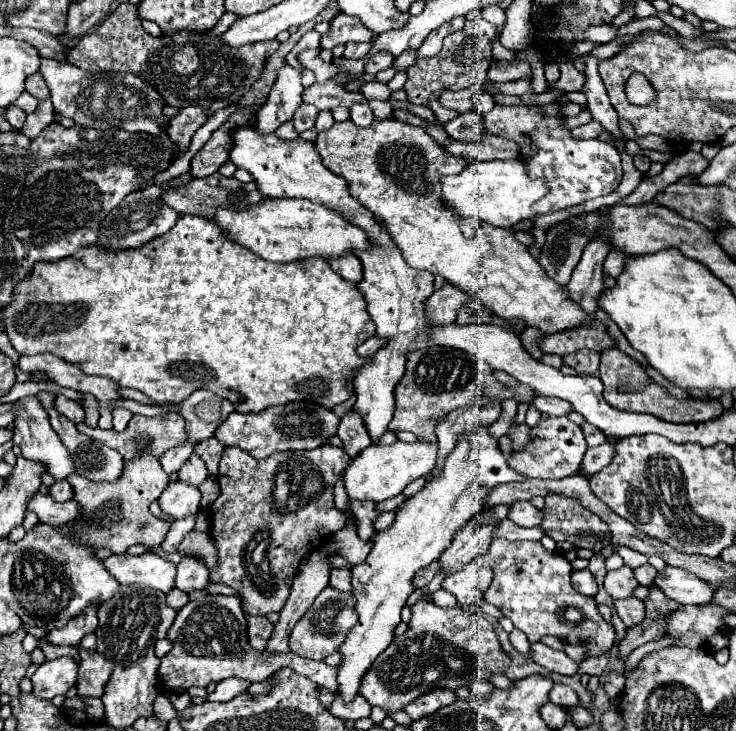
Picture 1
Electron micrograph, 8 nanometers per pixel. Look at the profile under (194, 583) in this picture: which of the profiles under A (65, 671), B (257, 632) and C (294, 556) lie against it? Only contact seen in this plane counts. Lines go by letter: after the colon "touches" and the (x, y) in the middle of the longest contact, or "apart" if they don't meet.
A: apart
B: apart
C: touches (208, 576)

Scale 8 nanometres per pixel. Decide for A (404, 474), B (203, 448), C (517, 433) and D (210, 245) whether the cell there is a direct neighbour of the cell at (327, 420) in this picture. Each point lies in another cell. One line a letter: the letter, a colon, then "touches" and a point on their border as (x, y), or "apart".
A: apart
B: touches (219, 440)
C: apart
D: touches (284, 403)

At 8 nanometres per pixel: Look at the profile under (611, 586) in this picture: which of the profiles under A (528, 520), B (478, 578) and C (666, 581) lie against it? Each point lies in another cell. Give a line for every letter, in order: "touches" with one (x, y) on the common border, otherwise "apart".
A: apart
B: apart
C: apart

